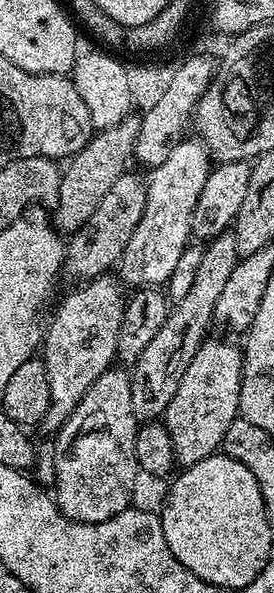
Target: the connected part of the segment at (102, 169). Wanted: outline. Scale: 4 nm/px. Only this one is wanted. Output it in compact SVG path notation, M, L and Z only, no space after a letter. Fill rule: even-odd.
M130 113L119 125L111 125L105 131L97 131L92 139L83 145L74 155L68 156L61 173L59 197L52 212L51 222L58 232L74 233L88 221L98 208L99 203L114 185L120 175L126 174L128 163L133 159L133 146L139 137L141 120L136 114Z

